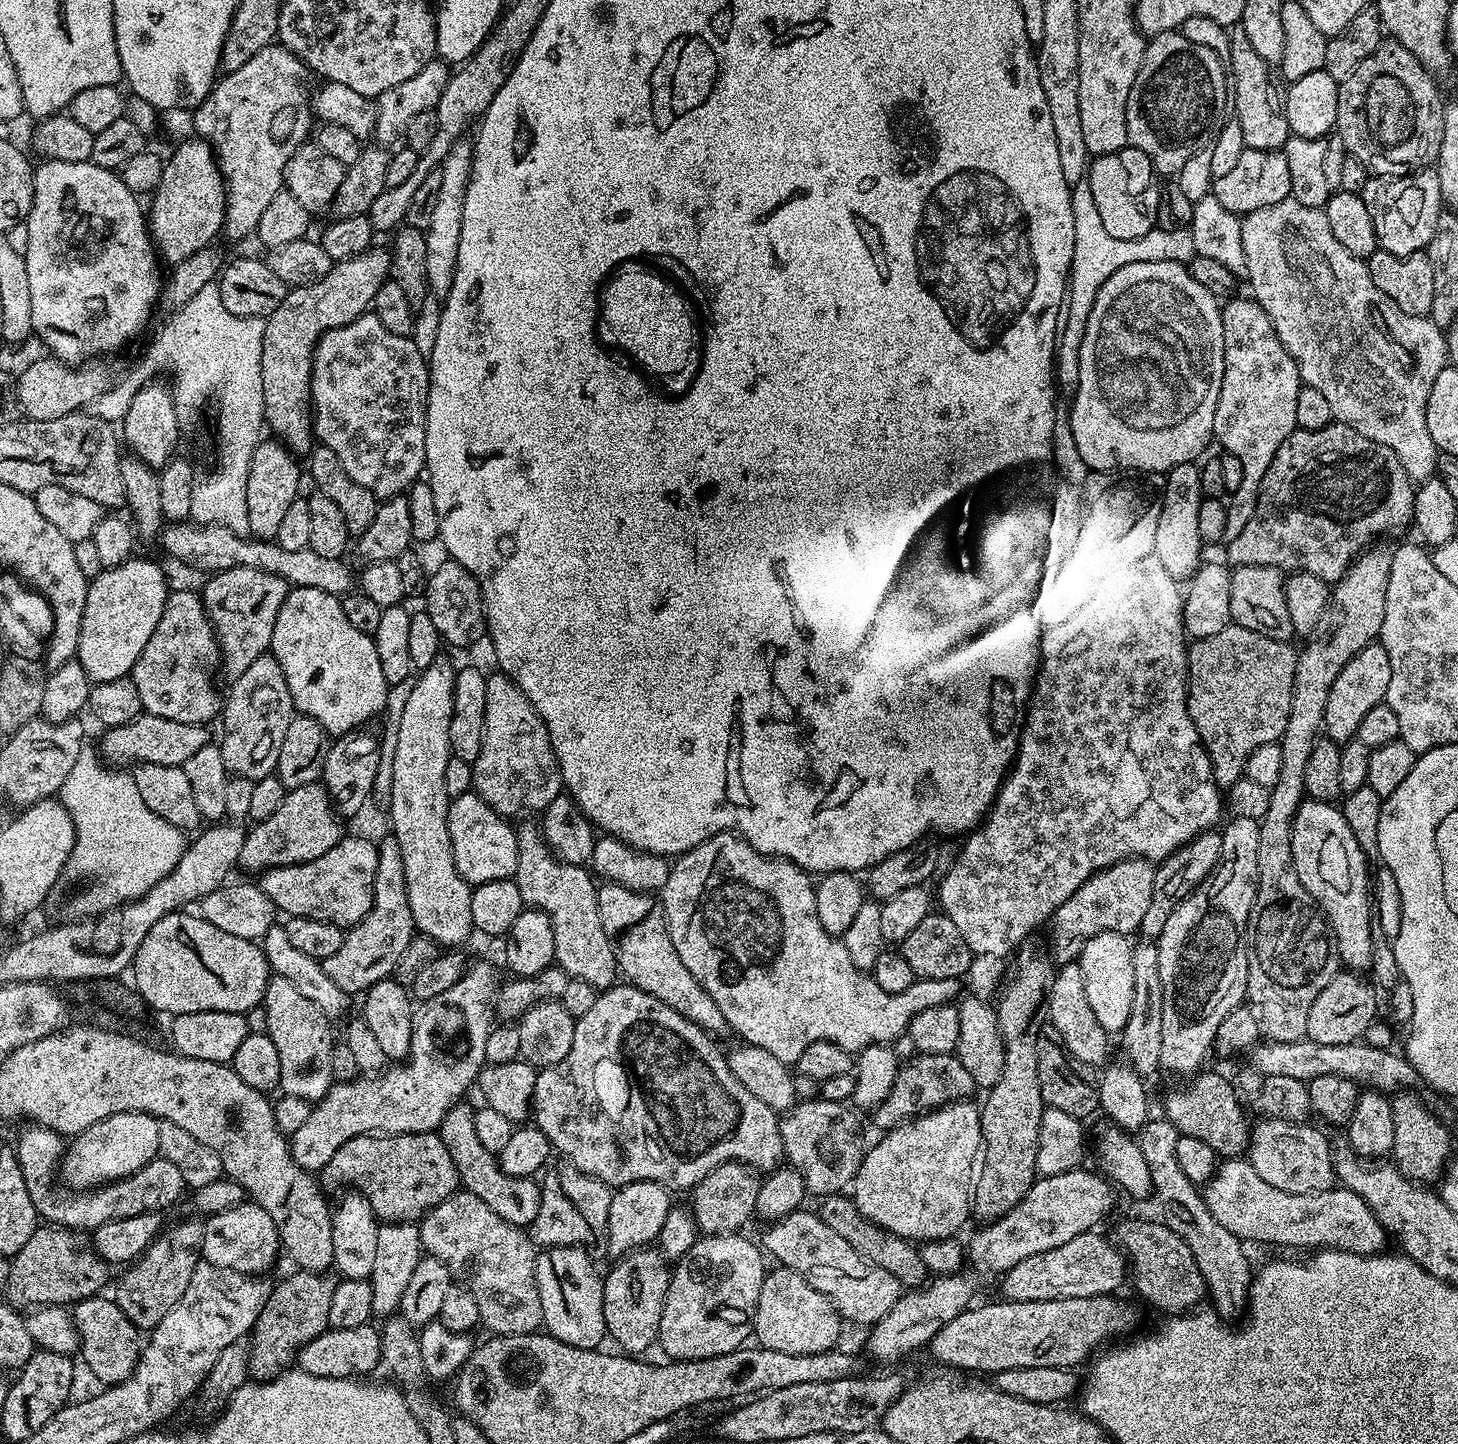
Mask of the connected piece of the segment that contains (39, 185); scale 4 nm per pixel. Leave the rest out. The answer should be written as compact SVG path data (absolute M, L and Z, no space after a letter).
M44 160L37 163L32 178L34 182L34 198L32 209L26 221L28 228L28 245L23 245L24 261L26 262L26 275L30 278L30 314L34 336L37 336L53 357L73 366L85 362L104 358L107 352L116 352L124 348L128 340L132 340L148 324L148 319L154 315L154 305L157 303L158 293L162 287L161 277L156 277L156 260L158 253L156 245L152 243L152 234L146 212L140 209L137 193L130 191L126 182L111 168L103 168L91 162L62 162L61 160Z

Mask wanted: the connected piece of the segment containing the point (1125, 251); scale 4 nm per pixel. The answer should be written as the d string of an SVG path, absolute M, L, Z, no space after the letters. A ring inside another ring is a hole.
M1088 183L1071 185L1071 190L1074 254L1066 289L1066 311L1062 316L1062 326L1068 329L1068 348L1079 352L1080 343L1086 334L1086 322L1090 322L1090 310L1094 310L1094 298L1098 298L1098 290L1102 290L1110 274L1118 274L1122 266L1130 266L1134 262L1158 262L1159 260L1188 262L1196 256L1196 243L1188 228L1166 230L1159 226L1152 228L1137 240L1114 238L1106 234L1106 226L1102 226L1102 218L1098 218L1098 206L1094 206L1094 194L1090 194Z

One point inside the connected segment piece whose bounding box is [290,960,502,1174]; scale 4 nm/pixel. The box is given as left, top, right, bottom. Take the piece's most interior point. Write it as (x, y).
(448, 1047)

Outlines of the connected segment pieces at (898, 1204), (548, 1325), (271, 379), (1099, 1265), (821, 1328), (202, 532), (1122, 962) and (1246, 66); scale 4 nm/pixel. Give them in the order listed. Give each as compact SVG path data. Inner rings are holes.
M958 1100L881 1136L873 1148L871 1145L865 1151L858 1166L854 1181L858 1210L870 1222L909 1242L955 1237L970 1217L974 1161L982 1152L980 1108L968 1100Z
M583 1247L545 1248L536 1257L536 1281L542 1298L543 1327L547 1335L570 1346L599 1349L606 1340L604 1282Z
M373 246L362 254L345 260L335 261L332 269L318 282L301 288L289 288L288 293L278 302L264 322L262 334L262 406L264 422L269 432L279 440L289 452L304 458L314 447L314 429L312 426L312 352L322 334L338 326L354 322L354 318L364 315L376 303L376 295L381 286L390 279L392 254L387 247Z
M1091 1230L1076 1236L1076 1238L1072 1238L1072 1240L1066 1242L1066 1244L1058 1246L1058 1248L1052 1248L1052 1250L1037 1253L1022 1260L1022 1301L1058 1301L1062 1298L1088 1298L1111 1295L1120 1290L1118 1288L1123 1284L1123 1282L1125 1284L1127 1274L1128 1267L1124 1254L1120 1252L1116 1245L1114 1245L1109 1239L1107 1241L1104 1237L1098 1235L1097 1231Z
M783 1266L765 1271L762 1294L758 1294L758 1306L752 1319L754 1340L759 1347L781 1351L784 1354L822 1354L837 1347L840 1340L842 1317L836 1307L802 1274Z
M172 522L161 531L158 537L159 543L164 543L164 548L176 560L181 560L184 564L193 564L196 568L201 568L204 574L215 574L225 572L231 568L253 568L254 570L266 570L266 574L278 574L292 588L317 588L326 590L326 594L334 594L341 597L354 588L354 572L348 569L347 559L326 558L323 554L314 554L310 547L302 550L286 550L275 540L258 540L248 536L239 536L222 526L213 524L197 524L195 522Z
M1103 932L1090 938L1078 957L1082 978L1086 982L1086 998L1098 1022L1102 1022L1109 1034L1124 1031L1126 1020L1130 1018L1130 1005L1134 1003L1133 945L1128 944L1128 940L1127 935L1119 932Z
M1239 26L1231 29L1232 45L1226 53L1226 64L1230 69L1230 100L1236 104L1234 119L1242 126L1245 148L1274 152L1283 149L1289 138L1288 123L1284 113L1282 88L1272 81L1273 69L1250 46L1246 30Z

